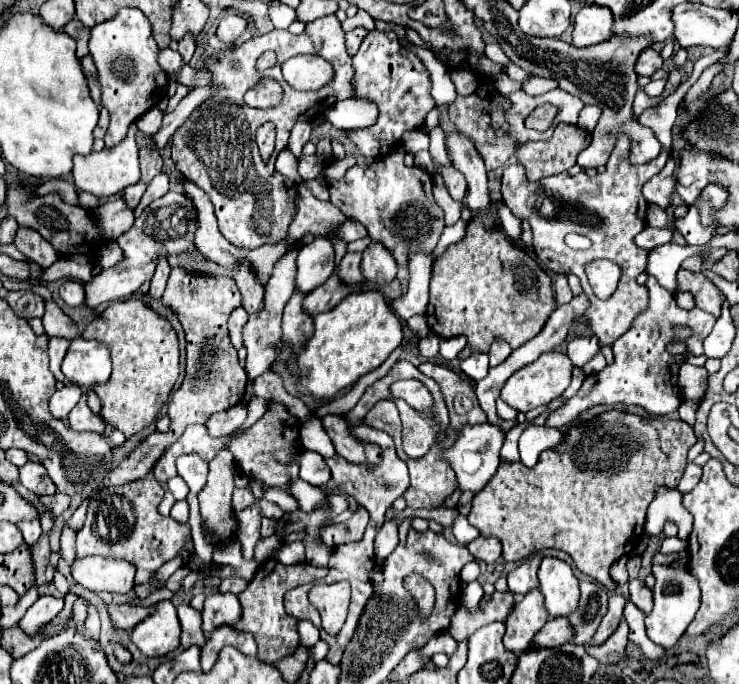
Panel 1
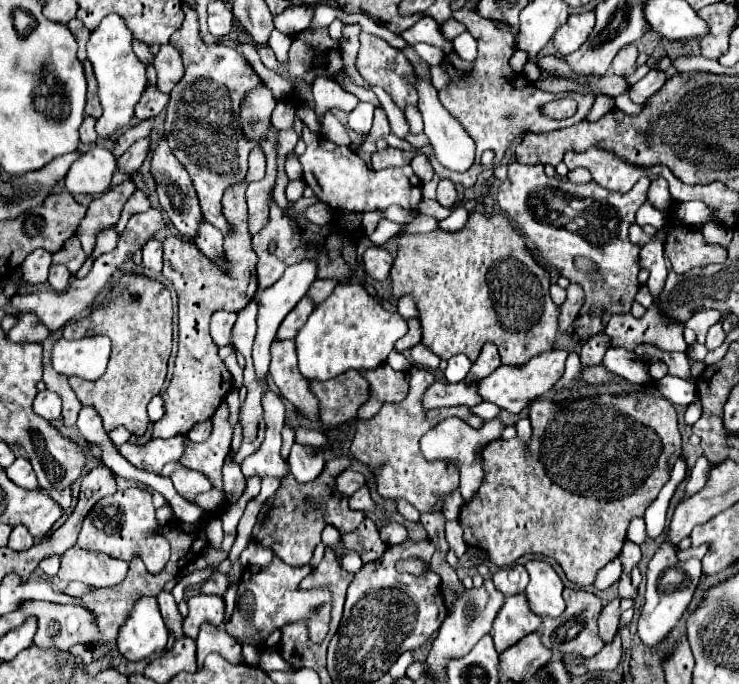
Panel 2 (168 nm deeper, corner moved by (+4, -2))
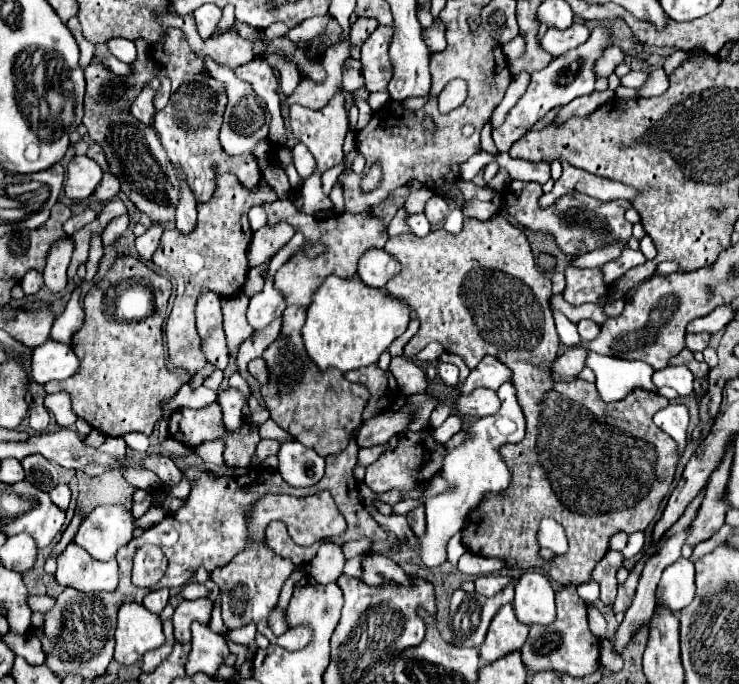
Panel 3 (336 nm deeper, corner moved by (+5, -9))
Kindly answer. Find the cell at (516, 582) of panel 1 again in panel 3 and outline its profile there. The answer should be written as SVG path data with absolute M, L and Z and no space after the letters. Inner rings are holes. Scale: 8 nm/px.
M488 574L488 576L478 576L474 580L476 592L482 596L494 596L498 594L512 578L508 574Z

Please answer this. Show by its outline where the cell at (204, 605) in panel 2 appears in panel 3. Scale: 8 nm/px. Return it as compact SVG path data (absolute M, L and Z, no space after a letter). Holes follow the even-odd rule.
M198 598L198 600L182 600L172 614L172 624L174 624L174 636L178 642L190 642L190 624L198 620L200 624L208 624L212 614L212 602L208 598Z

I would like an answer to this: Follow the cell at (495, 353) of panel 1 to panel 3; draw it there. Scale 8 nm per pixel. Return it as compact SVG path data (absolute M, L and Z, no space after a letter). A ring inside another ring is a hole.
M484 356L482 362L470 372L468 380L462 386L462 394L472 392L476 386L478 388L488 388L488 390L498 390L504 382L510 380L510 370L506 364L502 364L498 358Z

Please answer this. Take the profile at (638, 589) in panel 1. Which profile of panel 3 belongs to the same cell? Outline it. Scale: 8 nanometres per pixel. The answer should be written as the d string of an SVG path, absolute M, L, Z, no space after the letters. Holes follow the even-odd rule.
M608 552L598 566L592 570L592 580L600 584L600 600L610 606L616 598L618 582L616 582L616 570L622 566L622 554L620 552Z

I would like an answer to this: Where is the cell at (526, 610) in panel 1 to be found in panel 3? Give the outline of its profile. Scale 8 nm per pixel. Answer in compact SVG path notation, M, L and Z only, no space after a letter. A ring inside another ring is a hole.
M512 604L502 606L496 612L496 618L490 622L486 640L480 646L480 658L484 662L494 662L510 652L516 652L524 646L528 638L528 626L518 622Z

